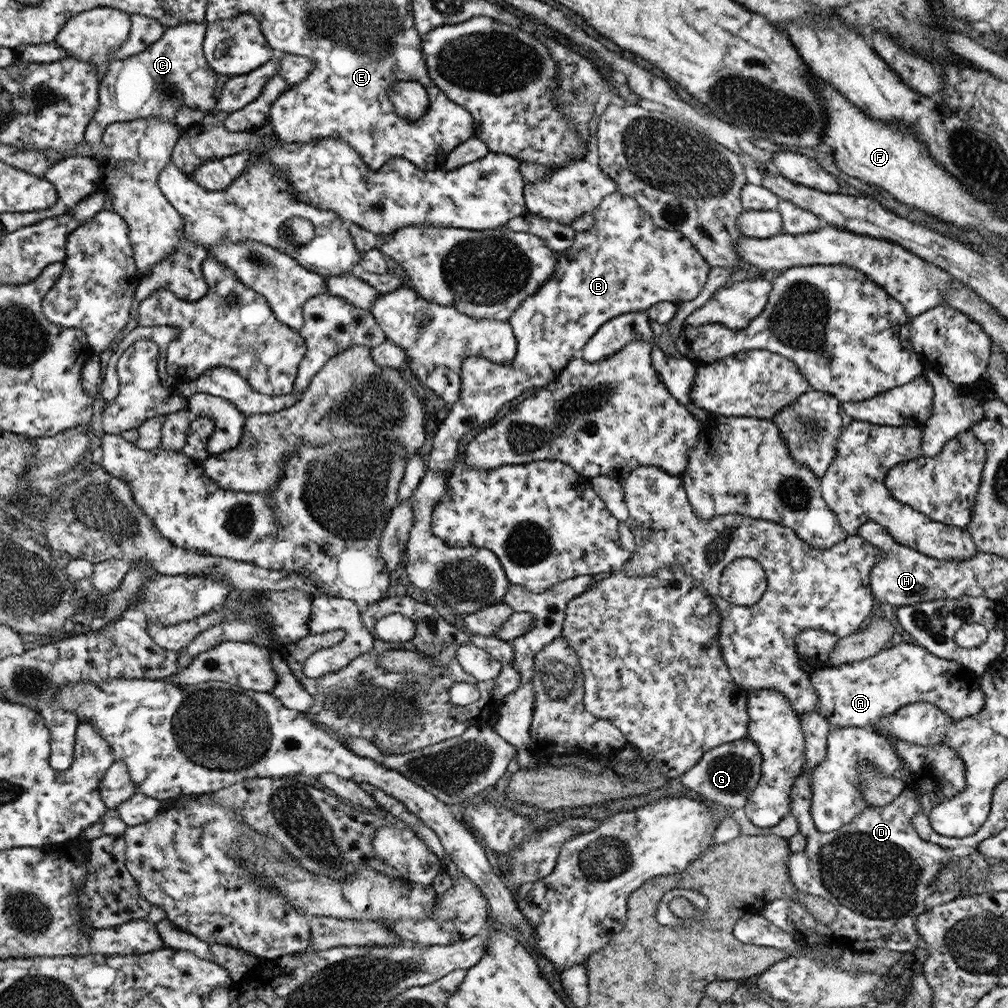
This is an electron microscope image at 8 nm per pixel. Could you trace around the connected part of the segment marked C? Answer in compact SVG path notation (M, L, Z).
M184 24L166 28L164 34L156 42L149 44L142 52L122 60L114 60L108 66L108 71L101 80L100 108L90 122L85 132L85 140L93 146L93 156L106 153L103 143L106 127L114 122L133 121L139 118L166 117L176 118L177 110L182 106L199 109L206 114L217 108L219 95L216 92L216 74L205 58L204 42L208 24Z

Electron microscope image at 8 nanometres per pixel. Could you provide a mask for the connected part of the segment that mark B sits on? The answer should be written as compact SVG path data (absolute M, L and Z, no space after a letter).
M619 190L605 196L600 202L598 207L594 209L594 225L586 231L576 233L574 237L574 243L570 245L567 249L564 249L558 253L558 265L552 273L552 277L542 285L531 297L526 297L520 306L516 309L516 312L512 313L509 323L512 325L514 336L516 337L517 348L516 356L514 361L508 366L498 366L496 363L491 362L488 359L471 356L468 357L461 367L461 394L459 400L452 405L452 410L445 417L440 419L440 427L437 430L436 434L436 445L435 445L435 456L430 463L430 467L434 470L452 470L458 462L457 456L457 447L456 442L462 439L462 436L466 432L470 432L470 422L472 422L472 428L476 426L480 427L484 424L489 424L493 420L494 416L498 414L498 411L510 401L518 398L526 390L538 390L548 385L548 382L552 382L554 378L568 365L568 362L571 362L574 359L574 352L582 350L586 346L587 342L594 336L594 333L602 324L606 324L610 318L616 318L618 314L628 314L628 312L646 312L654 304L660 302L672 302L677 305L685 303L688 301L693 301L700 292L702 292L703 286L708 280L708 275L710 272L710 266L708 262L704 260L704 257L693 247L692 242L688 240L682 233L679 233L675 230L666 230L662 227L656 226L654 220L650 218L650 214L642 210L641 206L634 200L634 198L627 197L624 193L621 193Z

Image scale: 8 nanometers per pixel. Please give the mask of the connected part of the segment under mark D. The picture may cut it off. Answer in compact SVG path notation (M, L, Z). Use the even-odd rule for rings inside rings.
M816 711L800 713L800 724L802 726L802 730L804 730L804 756L806 756L806 762L802 765L802 773L794 779L794 785L792 785L792 789L790 789L790 812L794 818L798 821L798 833L801 833L804 837L806 837L807 845L803 852L791 853L789 856L789 860L787 861L787 872L789 874L790 881L792 885L798 890L802 892L807 892L808 894L815 894L824 899L828 899L829 902L832 902L838 910L839 915L836 918L835 922L831 924L824 925L820 922L817 922L798 902L795 902L794 898L786 898L786 899L774 899L770 902L762 911L761 915L763 918L766 918L771 924L780 928L780 930L784 930L788 934L792 934L795 937L797 942L800 945L805 946L813 946L814 944L824 944L828 947L837 947L842 950L852 950L852 952L868 952L868 950L874 950L875 948L888 948L890 950L894 950L900 953L911 954L918 946L918 941L920 940L920 934L918 934L918 930L916 930L916 926L914 926L914 920L920 915L926 912L926 909L923 905L923 901L926 900L927 896L930 896L934 892L933 884L934 878L938 875L938 872L941 872L943 868L949 862L951 862L950 857L947 857L946 852L944 852L944 847L937 846L936 844L927 842L925 839L920 838L918 836L918 832L914 830L914 815L920 811L920 802L918 802L918 790L914 790L912 786L904 786L904 790L894 798L890 804L886 804L886 806L882 807L868 807L866 811L862 811L852 819L851 823L845 824L842 828L835 830L834 832L822 832L816 828L816 825L813 823L811 817L811 798L812 798L812 788L810 788L810 781L812 781L812 769L820 763L822 763L822 759L826 758L826 743L828 738L828 731L830 731L830 724L824 716L820 716Z

